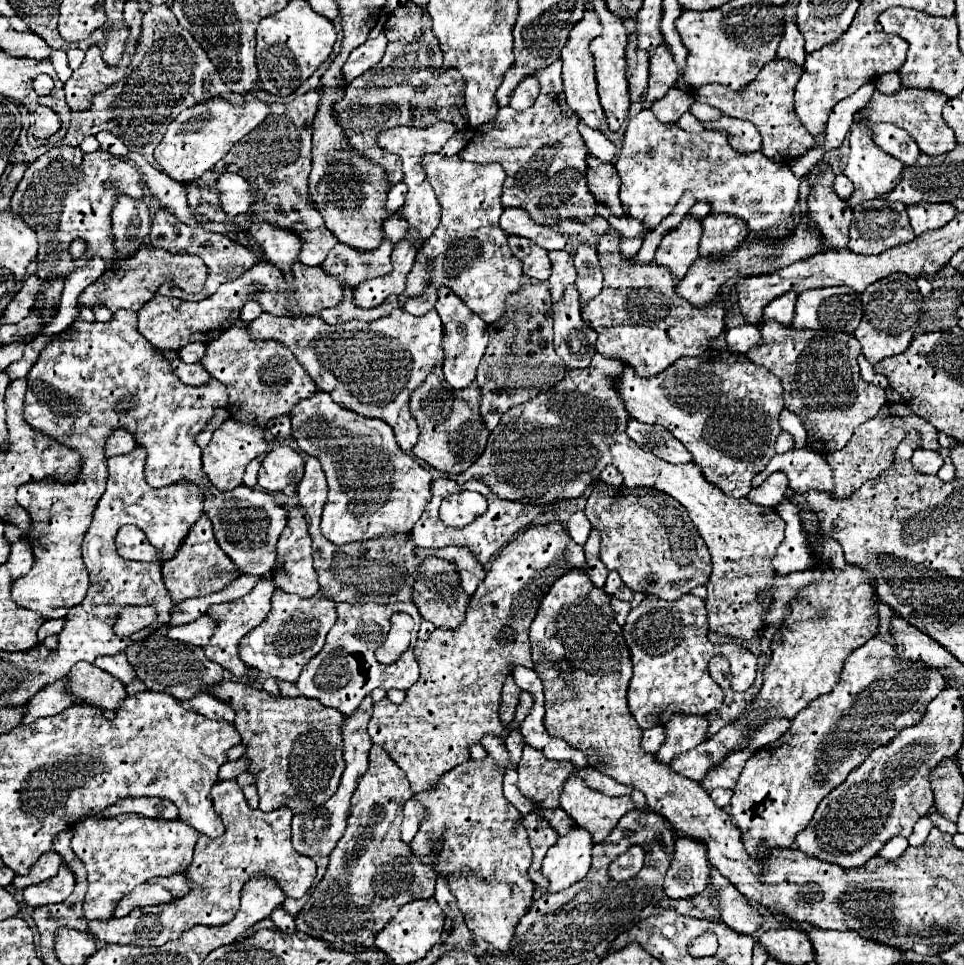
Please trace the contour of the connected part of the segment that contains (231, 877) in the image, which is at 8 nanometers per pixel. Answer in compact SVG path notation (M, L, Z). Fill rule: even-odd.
M236 779L218 781L212 787L212 803L226 825L226 833L217 839L199 834L194 847L194 861L190 865L190 871L184 873L196 887L170 905L134 909L122 919L90 921L88 931L96 939L122 945L164 945L170 939L178 939L194 925L226 925L238 913L240 891L244 883L254 875L262 875L266 879L272 877L286 893L286 897L302 897L312 887L316 865L310 857L298 855L290 843L290 809L278 809L270 813L252 811Z

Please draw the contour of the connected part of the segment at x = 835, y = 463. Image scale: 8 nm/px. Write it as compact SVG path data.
M904 403L900 405L884 405L876 417L868 419L866 423L862 423L852 439L846 443L844 449L834 451L828 455L828 465L834 471L834 491L830 493L834 499L846 499L852 493L856 493L864 481L870 481L874 477L878 477L878 473L882 469L890 467L890 459L894 455L894 449L898 447L898 443L902 441L902 437L916 427L922 433L922 449L932 449L932 451L940 451L940 445L936 441L936 429L928 423L922 421L922 417L914 415L914 411L910 407L906 407Z

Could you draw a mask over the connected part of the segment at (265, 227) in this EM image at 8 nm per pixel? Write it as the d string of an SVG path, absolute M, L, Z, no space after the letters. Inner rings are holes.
M270 223L252 225L250 233L264 249L266 259L280 269L286 269L286 277L290 277L290 265L298 261L298 237L294 233L286 233L286 229L274 229Z

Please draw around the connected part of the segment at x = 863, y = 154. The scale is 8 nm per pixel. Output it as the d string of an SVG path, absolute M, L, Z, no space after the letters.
M854 123L849 134L850 155L848 158L848 165L844 175L854 183L854 193L852 197L846 201L850 207L858 205L860 201L868 201L868 199L876 199L882 193L894 189L900 181L902 175L902 163L898 159L894 159L892 155L884 153L874 141L872 141L872 129L870 125L864 123Z

